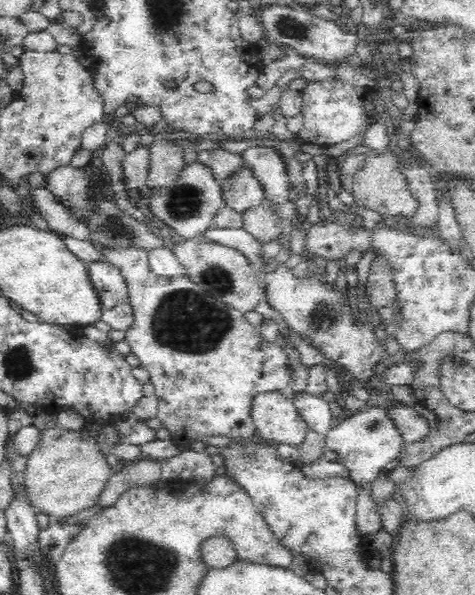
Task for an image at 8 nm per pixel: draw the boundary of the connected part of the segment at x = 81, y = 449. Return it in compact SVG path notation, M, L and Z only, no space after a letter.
M57 426L44 428L38 446L27 457L24 491L28 494L32 504L38 508L38 512L47 514L51 519L68 518L68 516L74 516L86 508L95 506L115 471L108 465L106 455L100 451L96 440L92 434L87 434L86 429L82 431L64 430Z

